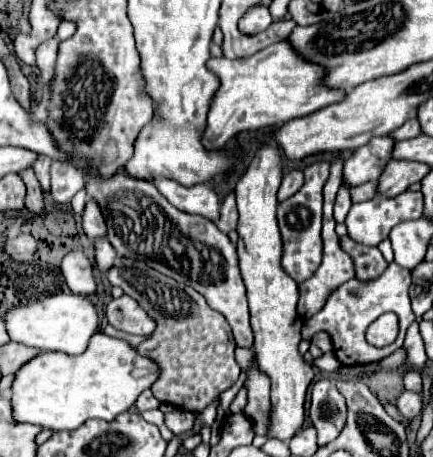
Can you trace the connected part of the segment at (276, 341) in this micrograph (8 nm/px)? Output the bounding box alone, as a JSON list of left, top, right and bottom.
[236,147,314,441]

